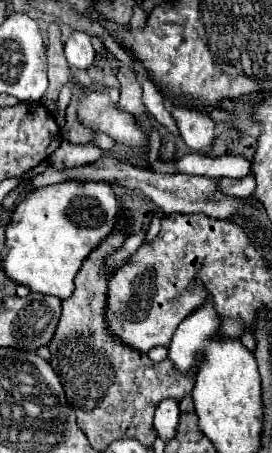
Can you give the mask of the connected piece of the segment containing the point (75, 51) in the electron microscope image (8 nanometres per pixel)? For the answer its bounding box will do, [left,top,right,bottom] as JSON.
[64,32,96,68]

